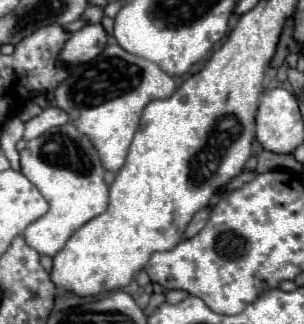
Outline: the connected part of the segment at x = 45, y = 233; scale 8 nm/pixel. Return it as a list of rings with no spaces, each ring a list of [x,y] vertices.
[[[73,123],[49,129],[45,135],[31,139],[27,149],[21,153],[21,173],[43,193],[49,203],[47,215],[33,221],[23,237],[25,241],[43,255],[59,253],[67,239],[87,221],[101,215],[107,209],[107,185],[103,181],[103,165],[97,149],[89,137],[79,133]]]

